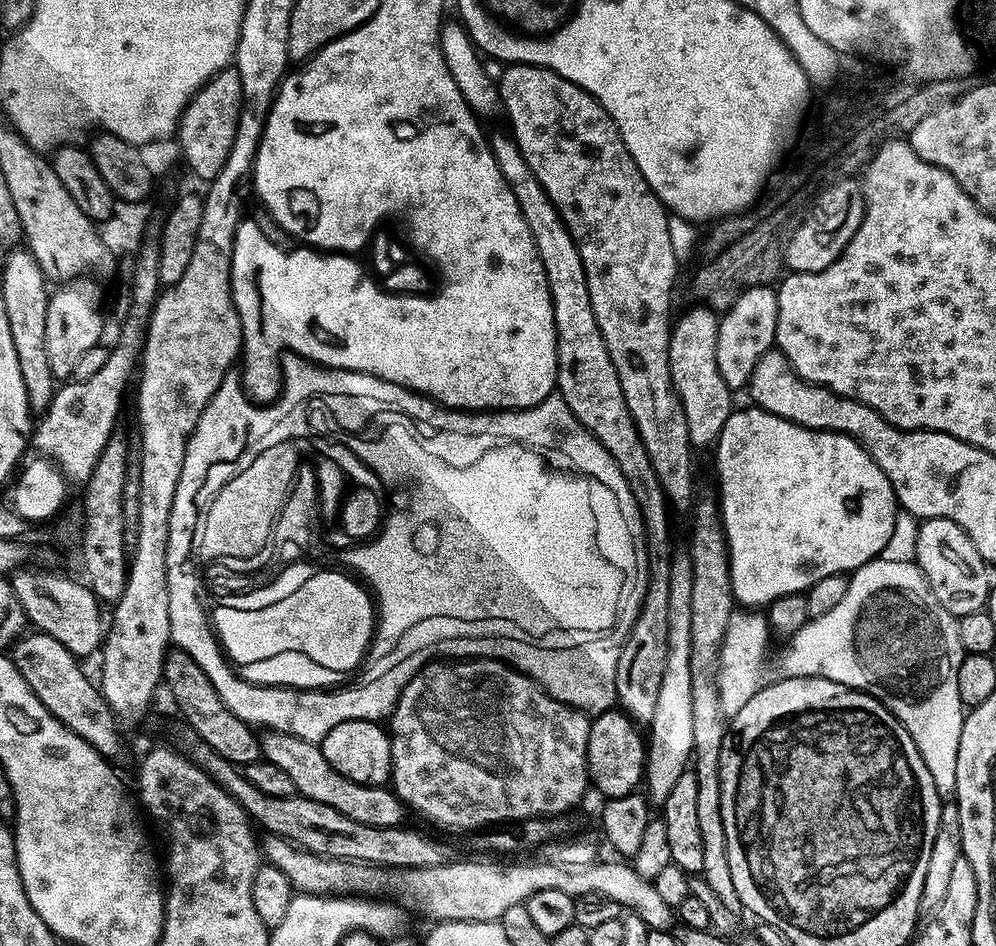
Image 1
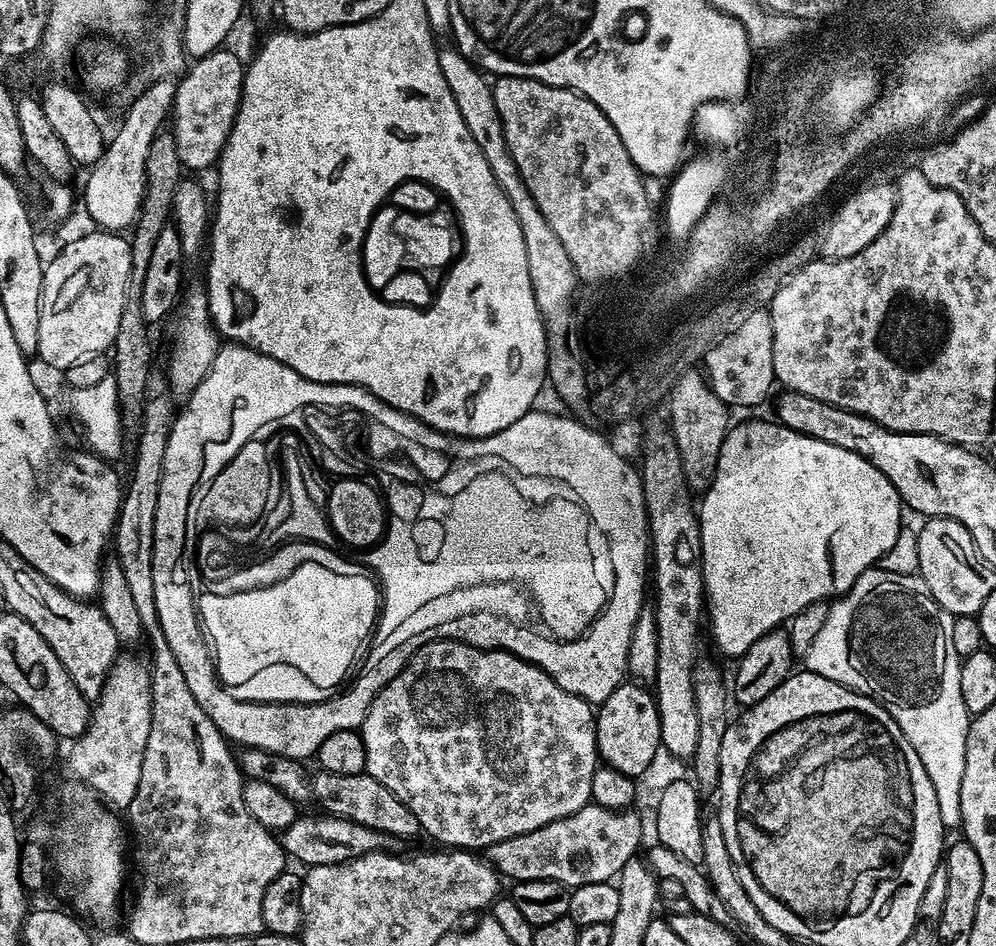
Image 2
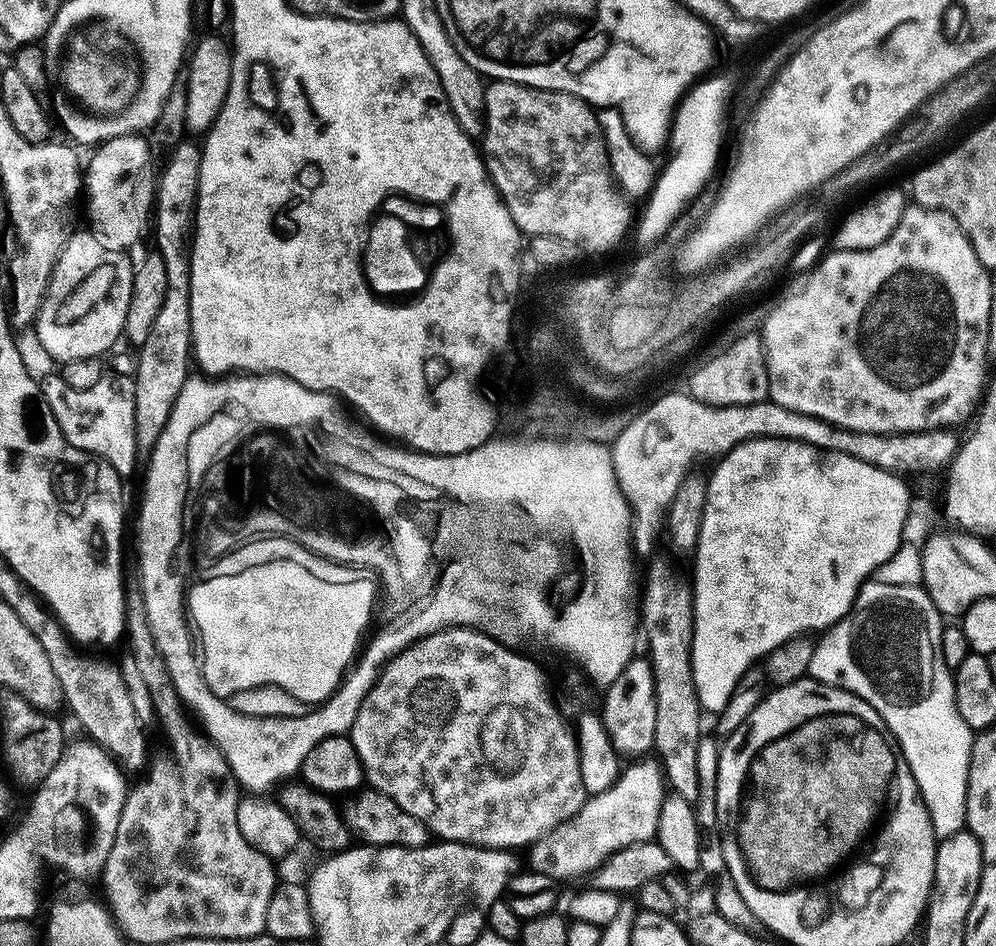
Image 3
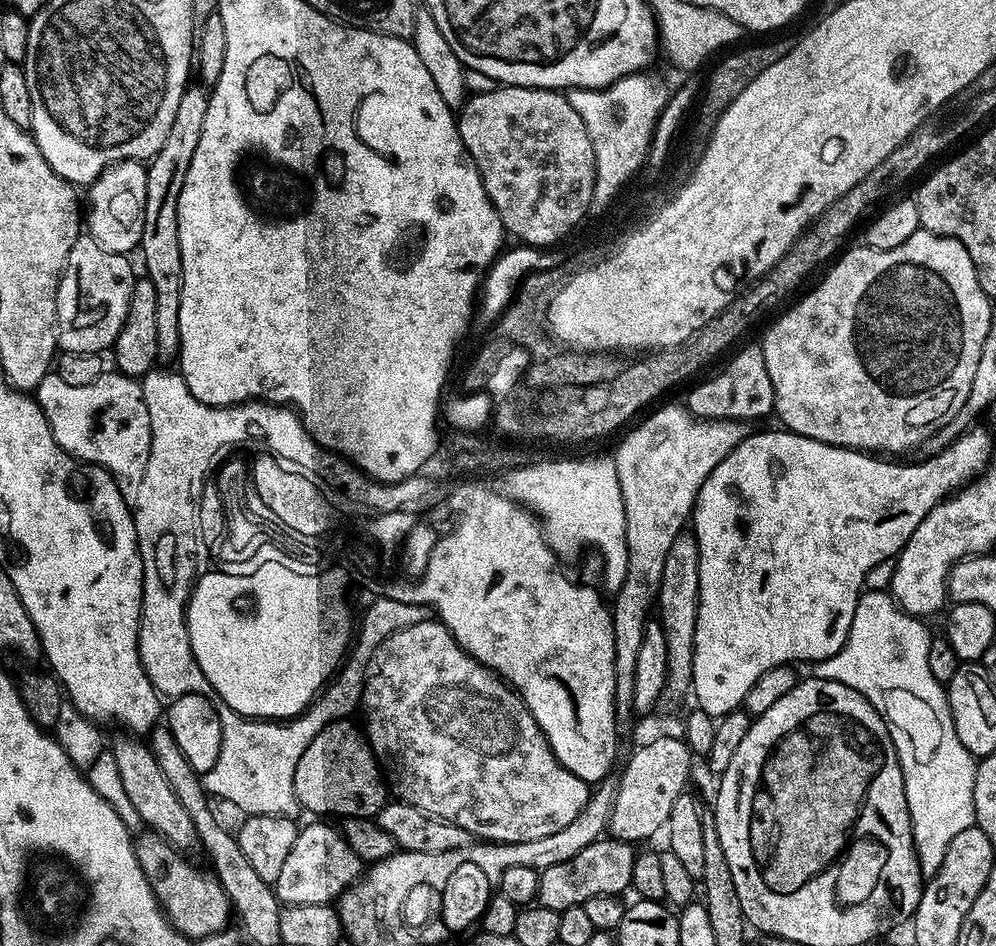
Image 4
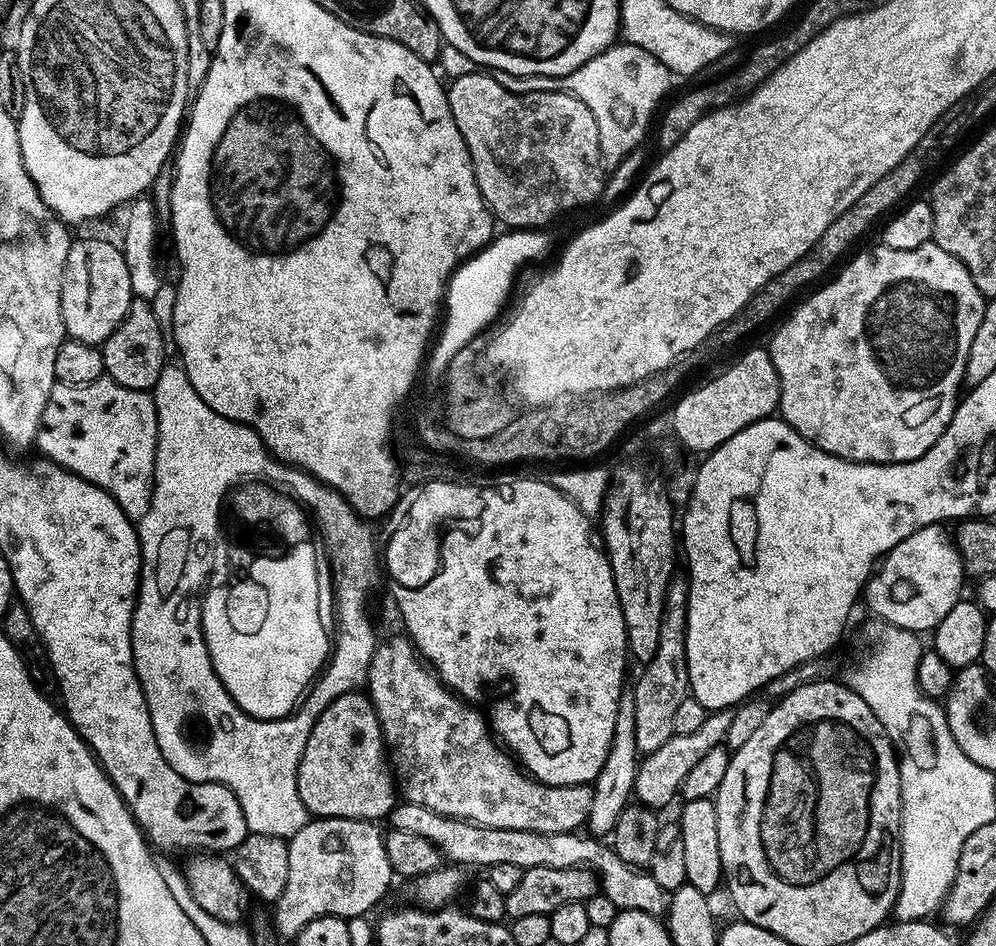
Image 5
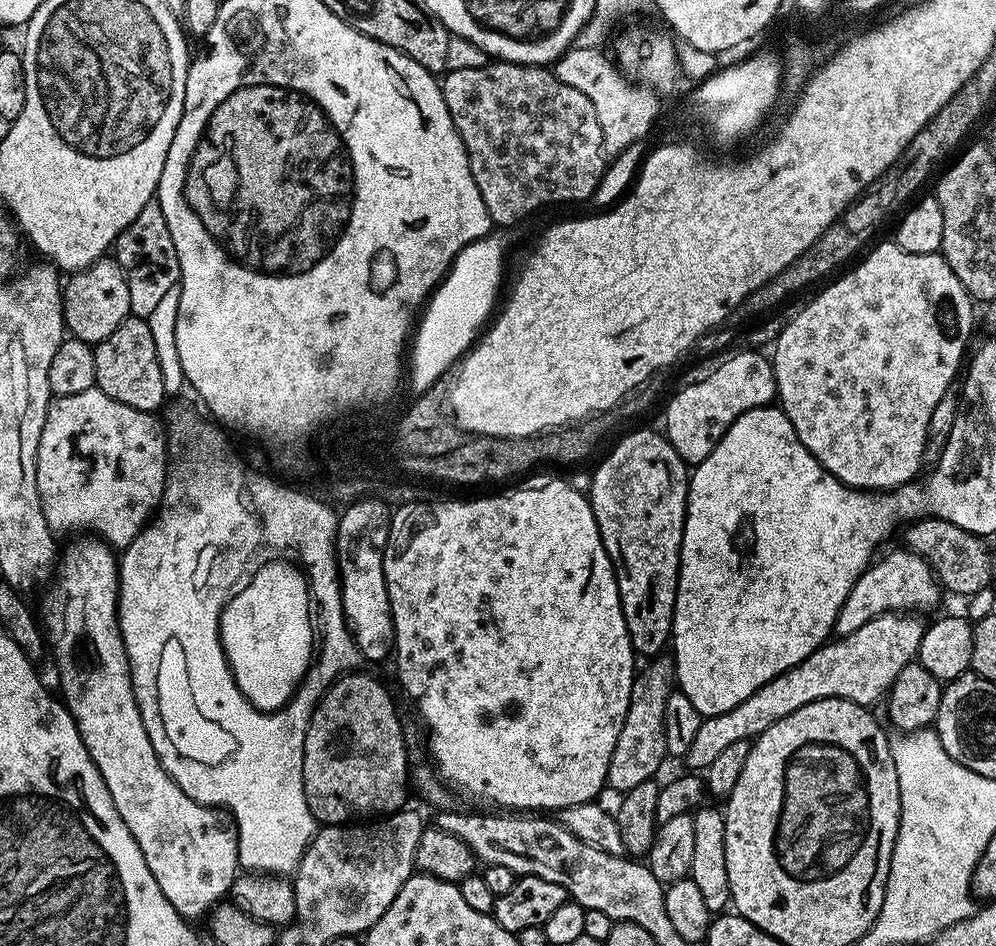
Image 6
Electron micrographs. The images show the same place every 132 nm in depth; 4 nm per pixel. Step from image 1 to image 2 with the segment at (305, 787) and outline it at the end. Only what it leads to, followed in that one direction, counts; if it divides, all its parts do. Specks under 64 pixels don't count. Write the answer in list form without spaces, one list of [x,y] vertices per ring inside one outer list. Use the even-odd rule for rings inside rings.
[[[323,770],[313,771],[310,776],[312,800],[320,803],[325,813],[338,818],[346,818],[350,822],[358,822],[358,826],[368,826],[370,830],[385,832],[391,836],[407,838],[421,835],[422,829],[418,818],[410,814],[410,810],[382,782],[368,775],[367,771],[358,774],[330,774]]]

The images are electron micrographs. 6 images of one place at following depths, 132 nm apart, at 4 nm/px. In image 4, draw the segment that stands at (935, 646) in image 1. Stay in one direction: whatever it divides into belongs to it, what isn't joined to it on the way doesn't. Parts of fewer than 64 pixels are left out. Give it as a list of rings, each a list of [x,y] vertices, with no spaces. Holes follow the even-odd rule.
[[[865,591],[854,610],[854,622],[850,622],[850,634],[842,650],[838,650],[838,654],[830,658],[813,663],[810,672],[812,676],[823,680],[842,682],[842,686],[850,686],[850,690],[862,694],[862,698],[866,698],[866,702],[870,702],[870,706],[874,706],[874,710],[884,719],[904,775],[916,857],[921,873],[930,878],[938,870],[938,866],[942,866],[942,858],[946,858],[946,846],[950,846],[950,842],[954,842],[954,838],[962,834],[962,830],[976,824],[974,778],[977,761],[964,749],[954,730],[945,685],[939,684],[934,674],[930,674],[926,654],[930,654],[932,636],[924,624],[927,623],[921,617],[902,611],[887,591]]]

